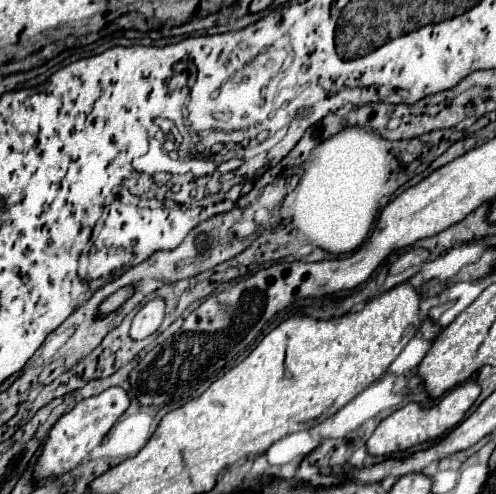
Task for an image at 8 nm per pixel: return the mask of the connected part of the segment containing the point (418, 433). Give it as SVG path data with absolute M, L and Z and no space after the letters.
M464 382L456 388L452 388L436 406L432 406L430 410L422 410L416 402L406 404L404 408L396 410L394 414L390 414L388 418L384 418L378 428L374 430L374 434L370 436L370 440L366 442L368 454L370 456L380 456L380 458L388 458L390 454L396 452L404 452L410 450L422 442L436 442L440 440L446 432L454 430L466 416L466 412L472 408L472 404L476 402L480 394L480 386L476 382Z

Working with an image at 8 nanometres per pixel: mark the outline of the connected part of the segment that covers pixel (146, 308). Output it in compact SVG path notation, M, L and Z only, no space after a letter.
M154 298L154 300L146 302L132 320L130 338L132 340L144 340L144 338L152 336L160 328L162 318L164 318L164 300Z

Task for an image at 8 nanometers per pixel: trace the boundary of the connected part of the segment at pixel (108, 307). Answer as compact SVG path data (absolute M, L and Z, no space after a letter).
M124 286L124 288L116 290L114 294L110 294L110 296L98 306L96 318L104 318L104 316L108 316L110 312L118 310L118 308L120 308L128 298L132 298L132 296L134 296L134 286Z

